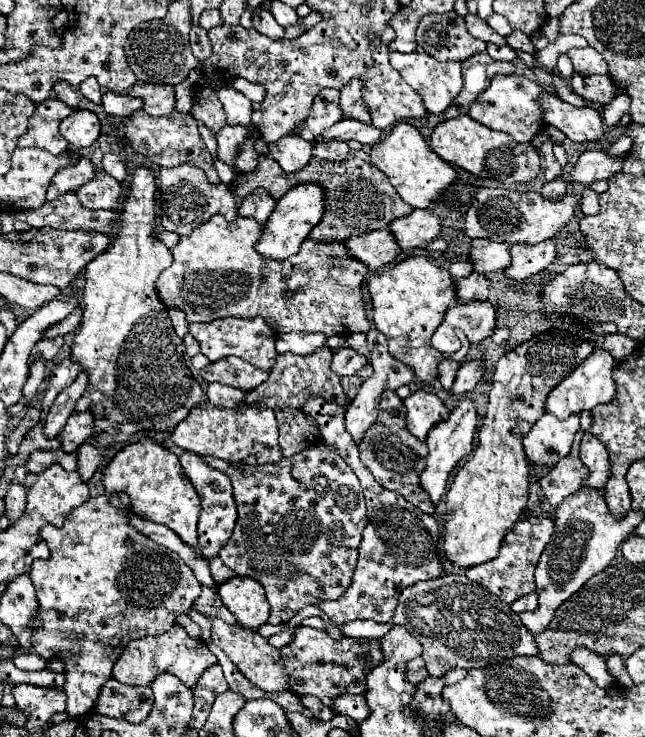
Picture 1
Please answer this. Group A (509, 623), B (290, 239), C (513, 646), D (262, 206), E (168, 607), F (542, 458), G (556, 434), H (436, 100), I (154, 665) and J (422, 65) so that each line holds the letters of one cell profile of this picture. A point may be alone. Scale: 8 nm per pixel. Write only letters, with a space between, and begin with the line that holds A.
A C
B
D
E
F G
H J
I

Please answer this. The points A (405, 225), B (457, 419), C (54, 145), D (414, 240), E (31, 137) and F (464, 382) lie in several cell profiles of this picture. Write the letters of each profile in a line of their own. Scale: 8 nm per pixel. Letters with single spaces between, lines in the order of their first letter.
A D
B
C E
F

